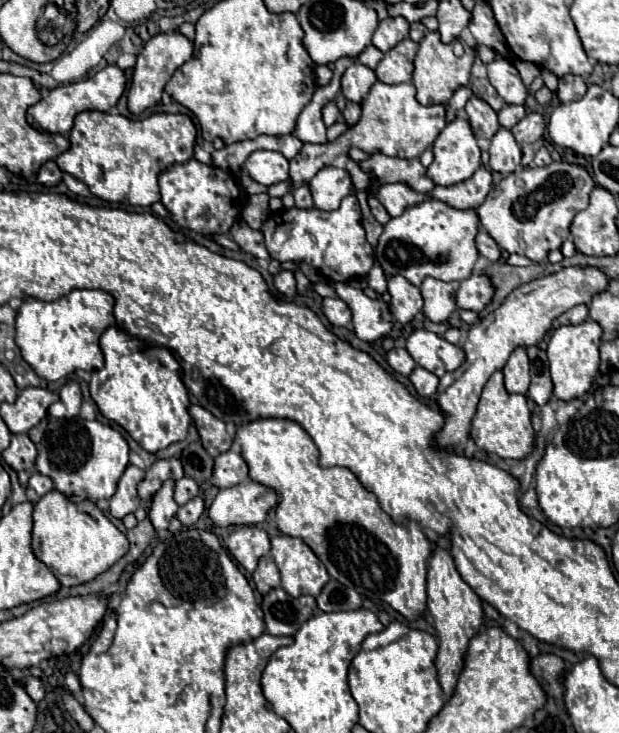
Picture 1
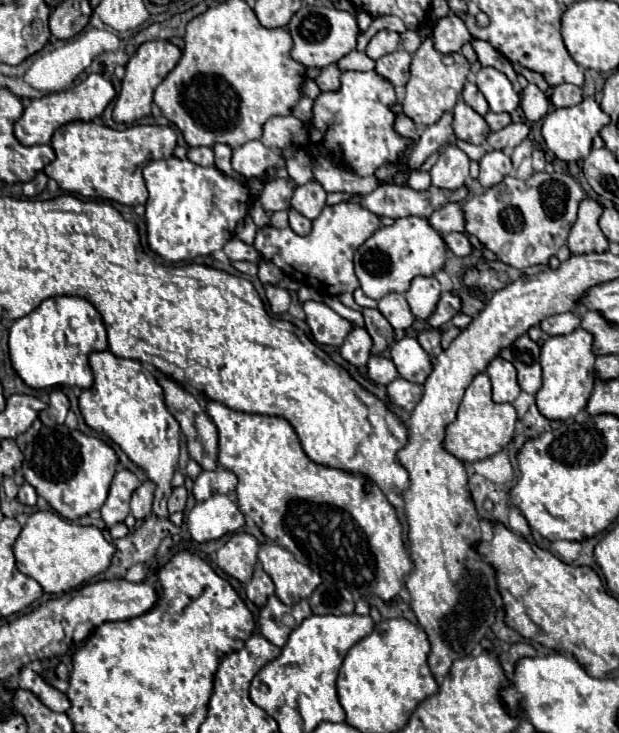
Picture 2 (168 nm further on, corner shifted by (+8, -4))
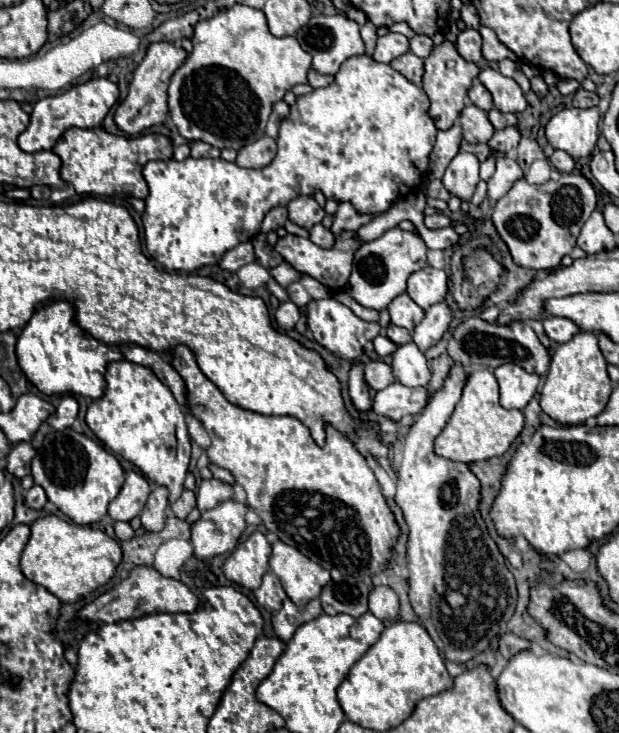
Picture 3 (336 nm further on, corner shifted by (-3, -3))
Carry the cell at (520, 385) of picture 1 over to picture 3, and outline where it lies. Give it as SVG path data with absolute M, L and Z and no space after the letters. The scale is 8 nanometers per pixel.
M504 363L494 369L500 385L500 405L504 409L524 409L534 397L540 377L526 373L514 363Z

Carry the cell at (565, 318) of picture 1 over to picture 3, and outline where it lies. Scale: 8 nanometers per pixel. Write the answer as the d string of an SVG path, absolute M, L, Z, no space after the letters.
M544 317L544 331L546 335L556 341L556 343L566 343L570 341L576 333L580 333L580 327L576 323L572 323L572 319L564 319L564 317Z

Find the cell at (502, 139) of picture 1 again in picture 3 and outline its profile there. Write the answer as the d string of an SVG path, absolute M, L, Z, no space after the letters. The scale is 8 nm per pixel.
M504 155L498 157L496 159L496 171L494 171L492 179L488 181L490 199L496 201L496 199L504 197L510 191L510 187L514 185L514 181L518 181L520 177L522 177L522 169L514 159L504 157Z

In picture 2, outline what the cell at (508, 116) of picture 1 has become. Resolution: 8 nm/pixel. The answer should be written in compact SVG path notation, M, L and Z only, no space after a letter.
M487 112L485 114L485 122L489 124L489 128L493 130L493 132L497 132L497 130L501 130L501 128L505 128L509 122L511 122L511 116L509 114L495 114L495 112Z

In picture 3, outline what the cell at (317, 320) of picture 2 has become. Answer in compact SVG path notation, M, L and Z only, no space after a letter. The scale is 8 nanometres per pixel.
M328 297L328 299L318 299L318 301L312 301L308 303L308 327L312 331L312 337L324 345L328 351L336 353L338 357L344 357L344 359L358 359L362 353L364 353L364 345L366 341L374 339L378 333L380 333L380 325L378 323L368 323L368 321L362 321L360 317L356 317L352 313L352 309L348 309L346 305L338 303L336 299Z

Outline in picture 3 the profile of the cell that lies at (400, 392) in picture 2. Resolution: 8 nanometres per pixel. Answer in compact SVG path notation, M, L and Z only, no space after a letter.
M396 381L376 393L372 409L394 421L400 421L404 415L420 413L426 401L428 401L426 387L406 387Z

